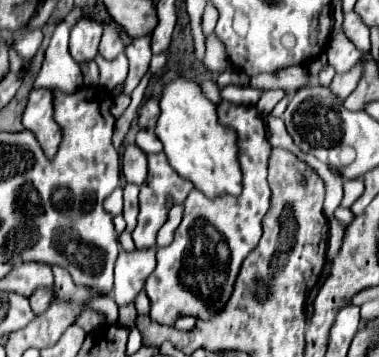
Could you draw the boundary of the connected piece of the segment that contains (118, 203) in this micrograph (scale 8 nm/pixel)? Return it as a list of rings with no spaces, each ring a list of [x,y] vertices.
[[[118,186],[108,198],[106,198],[106,210],[110,214],[120,214],[122,212],[122,186]]]

